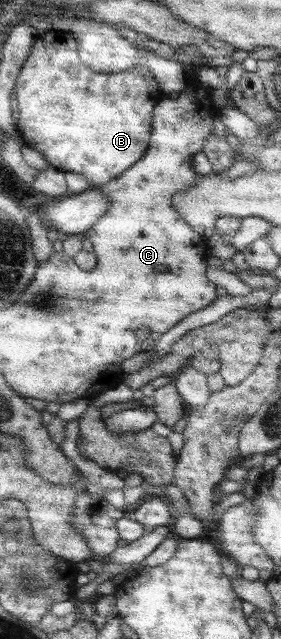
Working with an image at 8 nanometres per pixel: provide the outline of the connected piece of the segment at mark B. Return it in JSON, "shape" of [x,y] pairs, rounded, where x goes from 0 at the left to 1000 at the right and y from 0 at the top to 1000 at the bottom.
{"shape":[[[178,49],[121,63],[60,125],[64,203],[93,227],[135,235],[203,266],[288,272],[327,294],[406,282],[512,244],[544,175],[562,160],[591,153],[544,116],[502,100],[420,114],[327,113],[285,97],[270,61],[214,49]]]}

